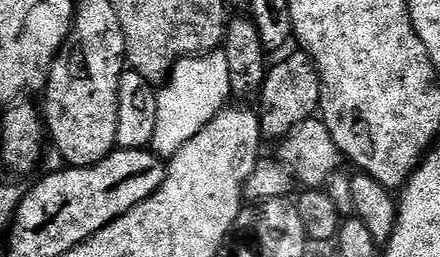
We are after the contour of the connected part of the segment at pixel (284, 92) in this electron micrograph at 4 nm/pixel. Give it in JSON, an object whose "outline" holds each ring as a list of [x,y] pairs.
{"outline":[[[296,49],[293,55],[285,54],[280,64],[267,72],[264,86],[258,94],[260,133],[265,140],[287,139],[292,128],[313,118],[320,109],[320,70],[308,52]]]}

